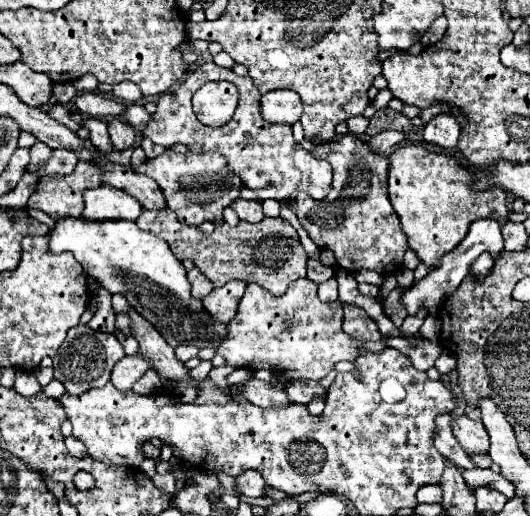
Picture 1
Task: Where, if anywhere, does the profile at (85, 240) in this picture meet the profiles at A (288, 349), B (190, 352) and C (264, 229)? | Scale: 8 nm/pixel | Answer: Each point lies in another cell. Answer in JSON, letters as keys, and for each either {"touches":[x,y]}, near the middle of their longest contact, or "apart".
{"A":{"touches":[226,335]},"B":{"touches":[188,344]},"C":{"touches":[161,239]}}

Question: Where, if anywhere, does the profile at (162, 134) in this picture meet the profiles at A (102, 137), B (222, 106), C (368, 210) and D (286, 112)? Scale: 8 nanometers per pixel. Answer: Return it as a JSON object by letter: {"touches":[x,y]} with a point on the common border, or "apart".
{"A":"apart","B":{"touches":[235,108]},"C":{"touches":[332,175]},"D":{"touches":[266,119]}}

